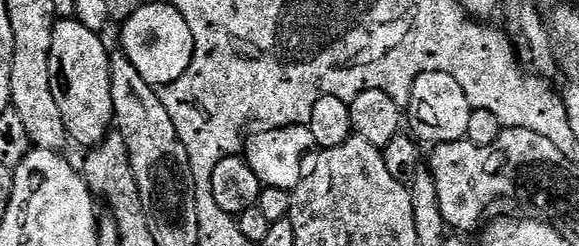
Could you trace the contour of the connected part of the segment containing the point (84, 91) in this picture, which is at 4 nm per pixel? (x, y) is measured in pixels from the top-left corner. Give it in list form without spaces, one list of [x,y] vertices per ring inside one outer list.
[[[75,18],[58,19],[53,26],[50,56],[52,90],[66,135],[85,146],[84,148],[99,144],[109,132],[114,119],[112,59],[101,38]]]

